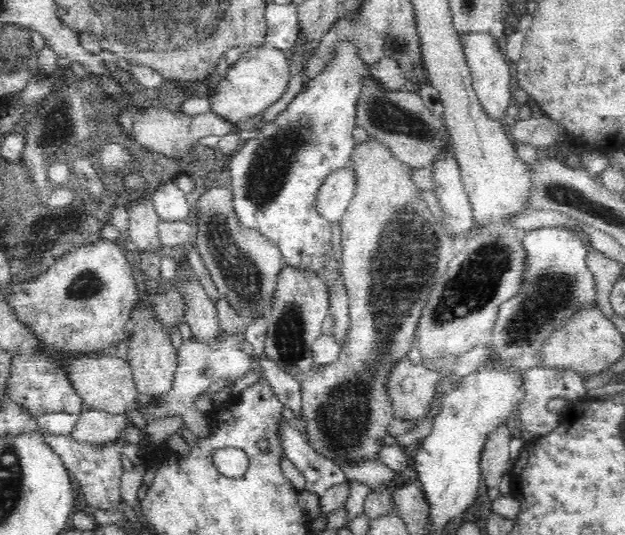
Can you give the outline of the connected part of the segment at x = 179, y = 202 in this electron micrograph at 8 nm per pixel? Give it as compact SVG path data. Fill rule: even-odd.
M172 180L158 186L151 196L160 221L184 221L190 214L190 204L184 193Z

